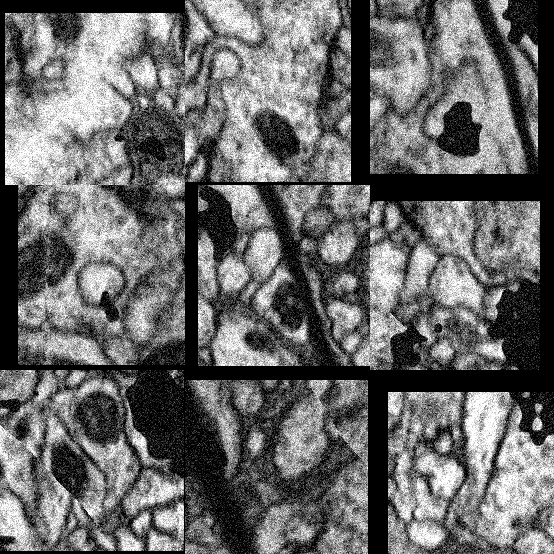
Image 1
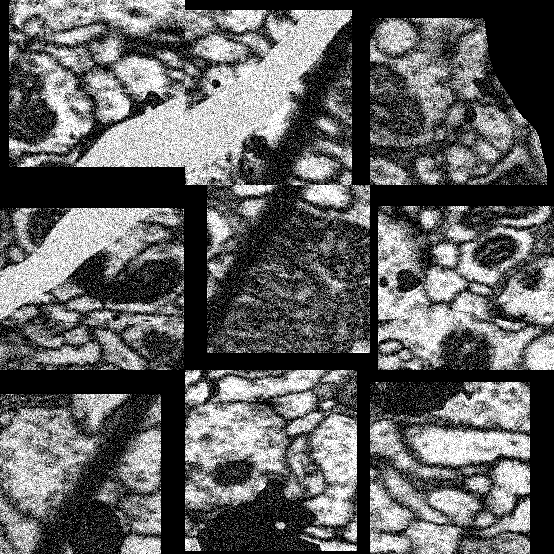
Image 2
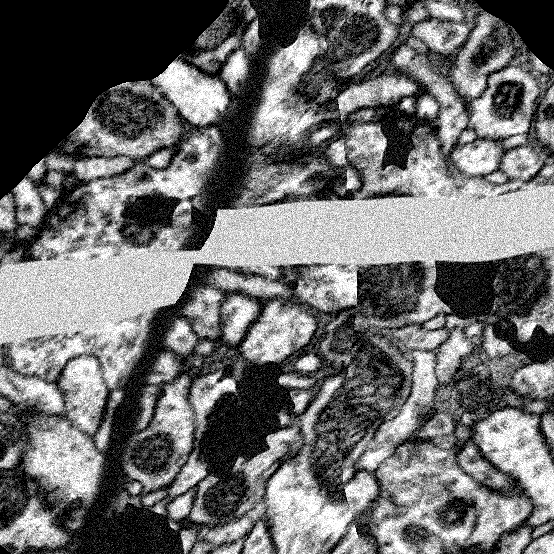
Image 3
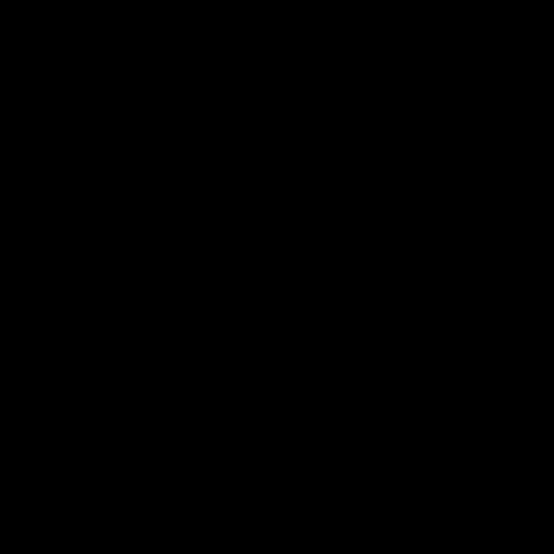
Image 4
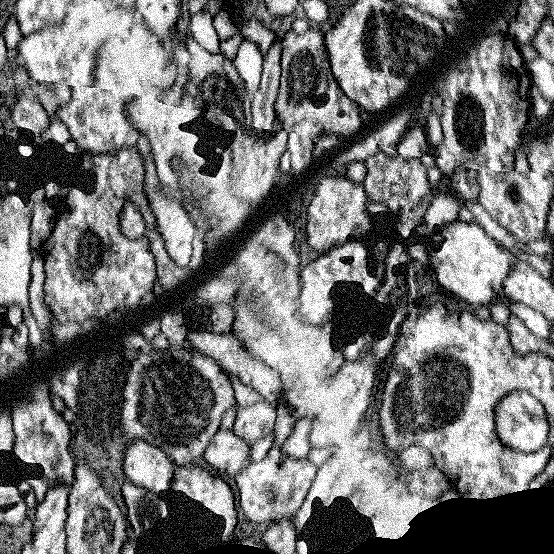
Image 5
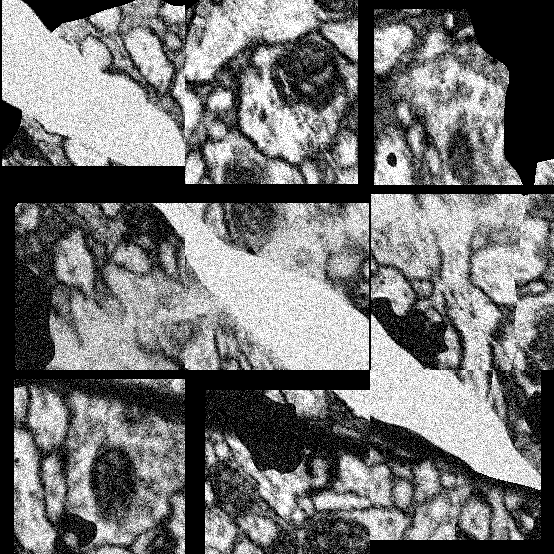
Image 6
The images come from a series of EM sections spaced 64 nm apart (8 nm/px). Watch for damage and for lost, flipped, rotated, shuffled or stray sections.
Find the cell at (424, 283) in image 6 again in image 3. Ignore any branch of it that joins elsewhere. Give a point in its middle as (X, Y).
(237, 309)

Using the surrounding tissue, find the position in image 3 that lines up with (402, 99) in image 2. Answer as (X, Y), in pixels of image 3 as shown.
(355, 22)

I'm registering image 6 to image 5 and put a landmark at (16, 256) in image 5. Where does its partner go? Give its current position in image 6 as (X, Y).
(46, 538)

